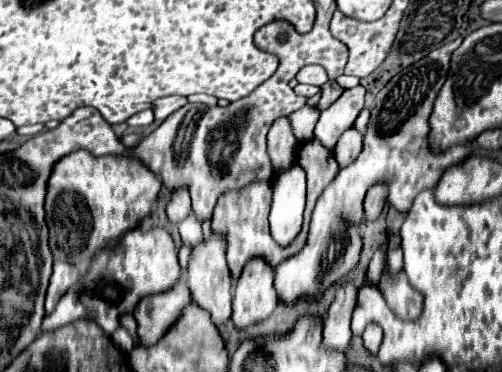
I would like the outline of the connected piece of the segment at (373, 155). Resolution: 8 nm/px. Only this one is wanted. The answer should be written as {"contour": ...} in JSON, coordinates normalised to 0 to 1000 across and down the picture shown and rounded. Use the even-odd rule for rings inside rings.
{"contour":[[[904,108],[861,134],[849,156],[833,161],[817,183],[789,199],[749,253],[749,280],[741,290],[717,419],[701,441],[681,452],[633,532],[633,548],[622,570],[610,661],[594,683],[586,683],[586,694],[574,694],[550,720],[554,801],[562,801],[574,817],[586,817],[586,806],[598,796],[633,801],[661,758],[677,758],[677,747],[697,731],[697,720],[713,704],[717,688],[721,651],[713,634],[713,602],[721,575],[721,538],[737,500],[769,489],[777,505],[777,548],[809,570],[821,554],[833,516],[865,505],[865,495],[876,484],[880,462],[892,446],[920,435],[940,409],[940,387],[932,387],[900,392],[880,414],[861,414],[849,371],[861,274],[880,220],[888,215],[896,151],[916,124],[916,113],[920,108]]]}

